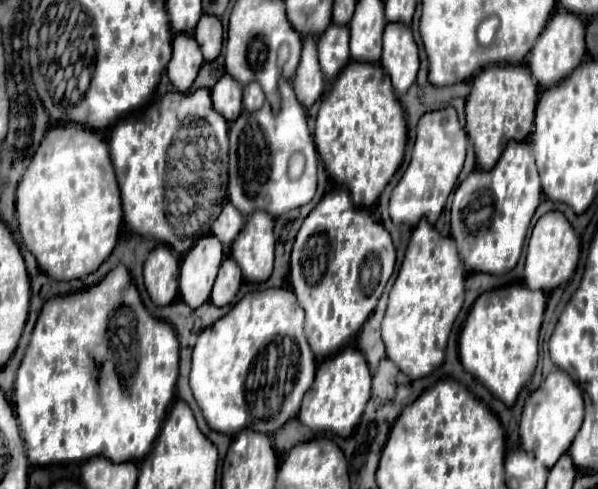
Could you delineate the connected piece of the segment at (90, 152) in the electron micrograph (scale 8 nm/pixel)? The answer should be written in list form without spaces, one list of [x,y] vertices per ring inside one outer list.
[[[67,124],[67,126],[55,126],[51,128],[47,134],[45,134],[45,140],[41,142],[41,146],[37,148],[35,156],[31,158],[31,164],[27,168],[27,172],[23,174],[21,182],[19,182],[19,188],[17,188],[17,222],[18,231],[21,232],[21,238],[27,246],[27,250],[37,258],[37,264],[39,268],[55,278],[55,280],[77,280],[77,278],[83,278],[91,272],[95,272],[113,252],[115,244],[117,244],[117,238],[119,238],[119,228],[121,228],[121,220],[123,220],[123,210],[121,210],[121,192],[119,192],[119,184],[117,184],[117,178],[115,178],[115,170],[113,170],[113,162],[111,162],[111,156],[109,156],[109,146],[107,142],[97,136],[95,132],[91,130],[85,130],[77,124]]]

